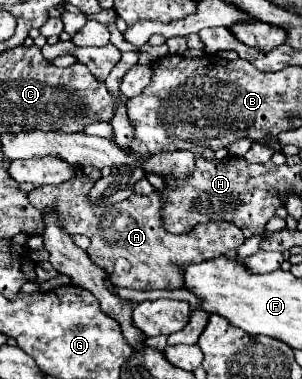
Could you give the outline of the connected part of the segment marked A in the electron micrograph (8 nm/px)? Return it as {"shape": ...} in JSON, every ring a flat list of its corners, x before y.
{"shape":[[79,169,75,181,63,185,37,187,29,193,31,203,37,209,55,207,61,225,67,233,83,233,91,239,87,249,89,259,107,273,107,279,119,287,131,287,139,291,151,289,181,289,185,287,183,273,191,263,203,263,215,257,225,255,231,261,237,261,237,249,243,245,245,237,241,229,227,221,215,221,197,225,187,235,173,235,163,227,163,207,167,199,155,191,147,197,131,195,127,201,121,201,111,207,95,207,87,201,87,191,101,178,98,169]]}

